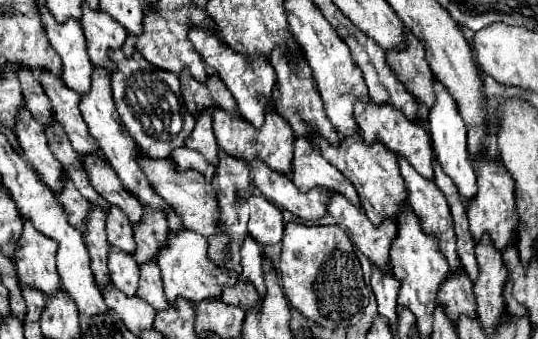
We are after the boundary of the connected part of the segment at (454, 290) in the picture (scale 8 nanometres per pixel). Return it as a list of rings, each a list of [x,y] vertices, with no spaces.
[[[463,269],[451,271],[447,279],[443,279],[443,283],[439,285],[437,299],[439,303],[445,305],[445,311],[453,321],[457,321],[459,315],[477,317],[477,307],[475,307],[475,297],[471,287],[473,283]]]

